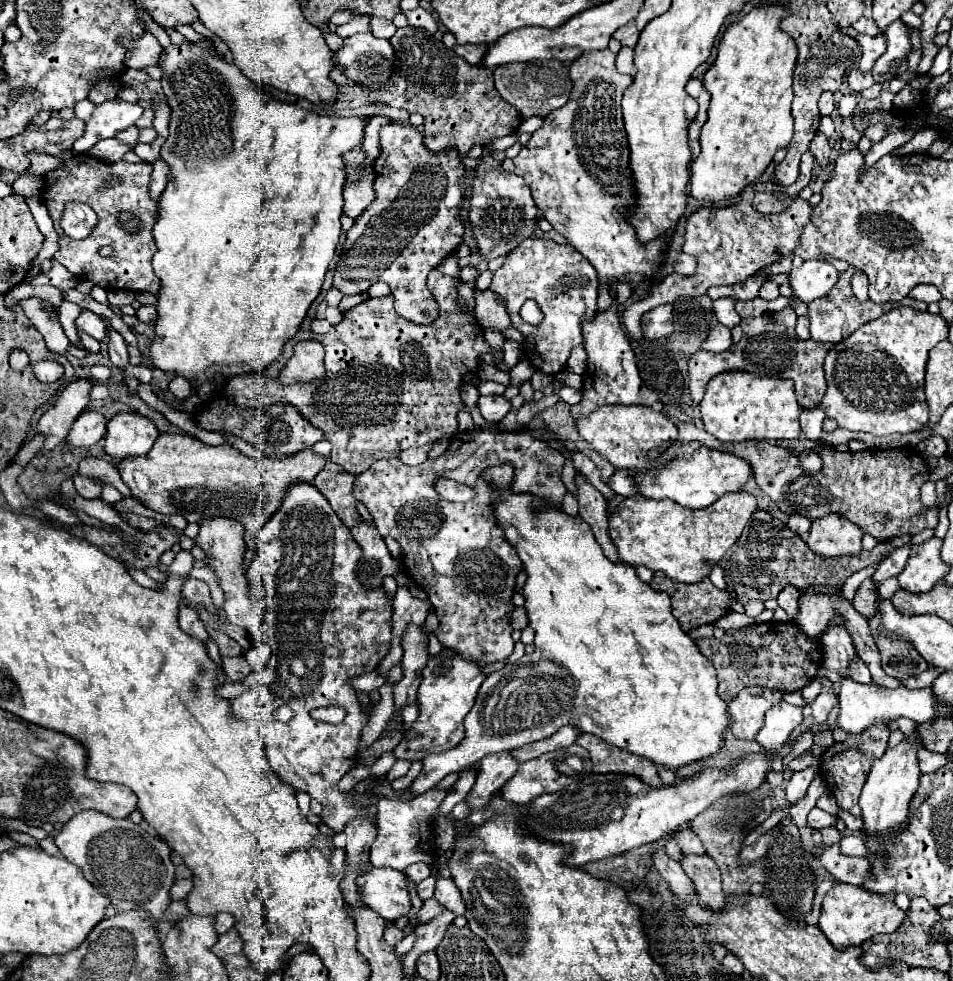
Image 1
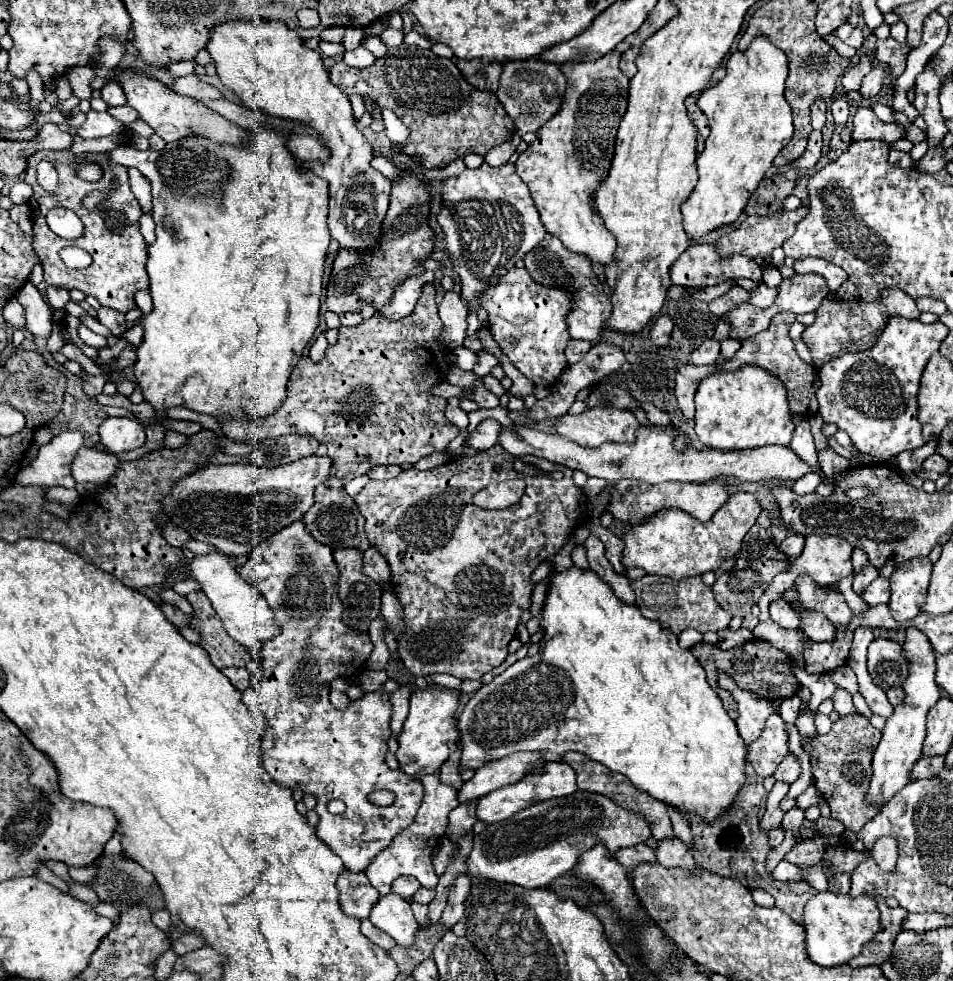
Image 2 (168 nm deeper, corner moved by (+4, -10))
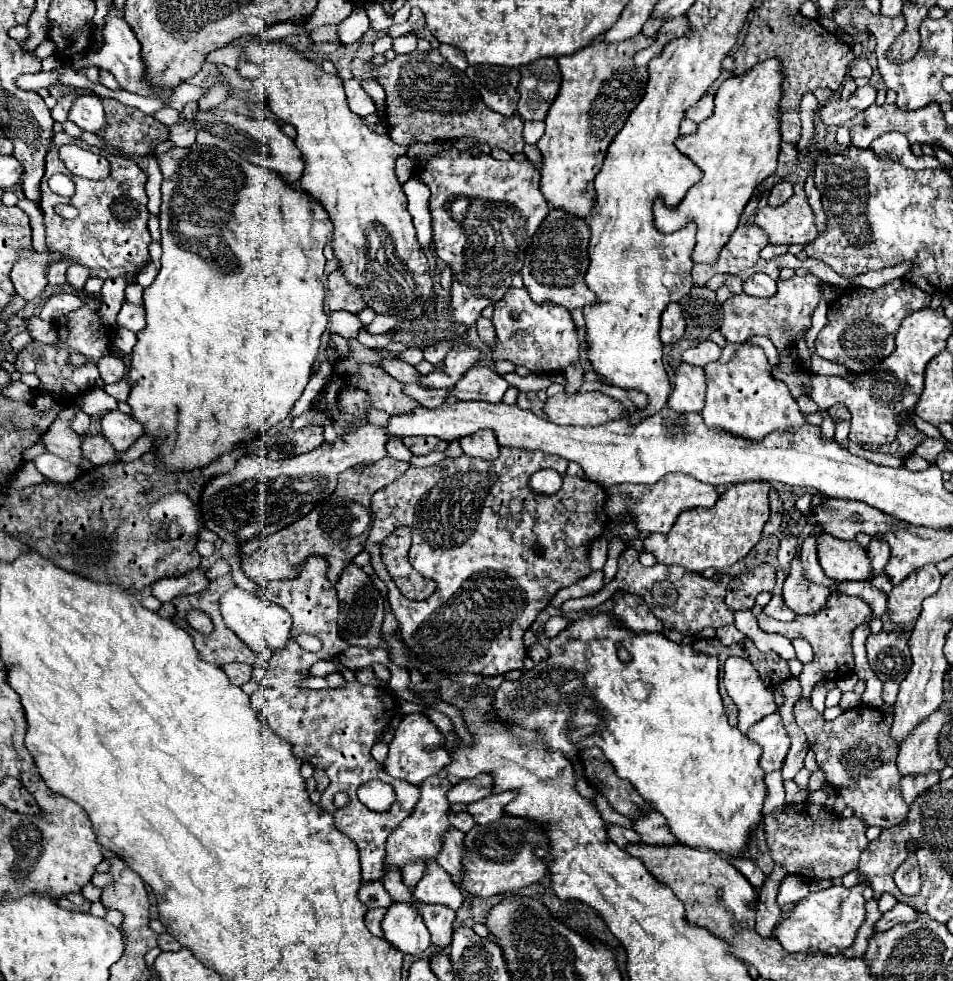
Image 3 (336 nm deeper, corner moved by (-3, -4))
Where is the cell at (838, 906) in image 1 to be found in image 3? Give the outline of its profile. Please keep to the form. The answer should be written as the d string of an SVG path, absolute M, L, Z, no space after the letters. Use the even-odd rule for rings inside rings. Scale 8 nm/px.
M860 882L848 890L844 886L832 886L828 890L808 894L796 904L794 912L784 922L780 922L774 936L788 952L814 952L830 956L846 950L852 946L854 936L866 918L864 888L866 886Z

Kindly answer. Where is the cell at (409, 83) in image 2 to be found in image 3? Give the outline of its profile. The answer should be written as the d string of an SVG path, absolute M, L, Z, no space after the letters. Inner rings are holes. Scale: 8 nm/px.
M438 50L396 54L394 60L382 66L370 66L370 78L378 80L386 90L386 122L388 134L400 146L410 146L416 142L438 142L438 140L458 140L472 138L478 144L488 144L490 148L502 148L510 154L522 152L522 118L518 114L504 116L488 110L478 90L472 86L470 78L454 68Z

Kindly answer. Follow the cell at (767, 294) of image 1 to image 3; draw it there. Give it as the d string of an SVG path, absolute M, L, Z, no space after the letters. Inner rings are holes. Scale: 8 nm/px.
M754 274L752 278L744 280L744 292L756 298L772 298L776 294L776 280L768 278L766 274Z

